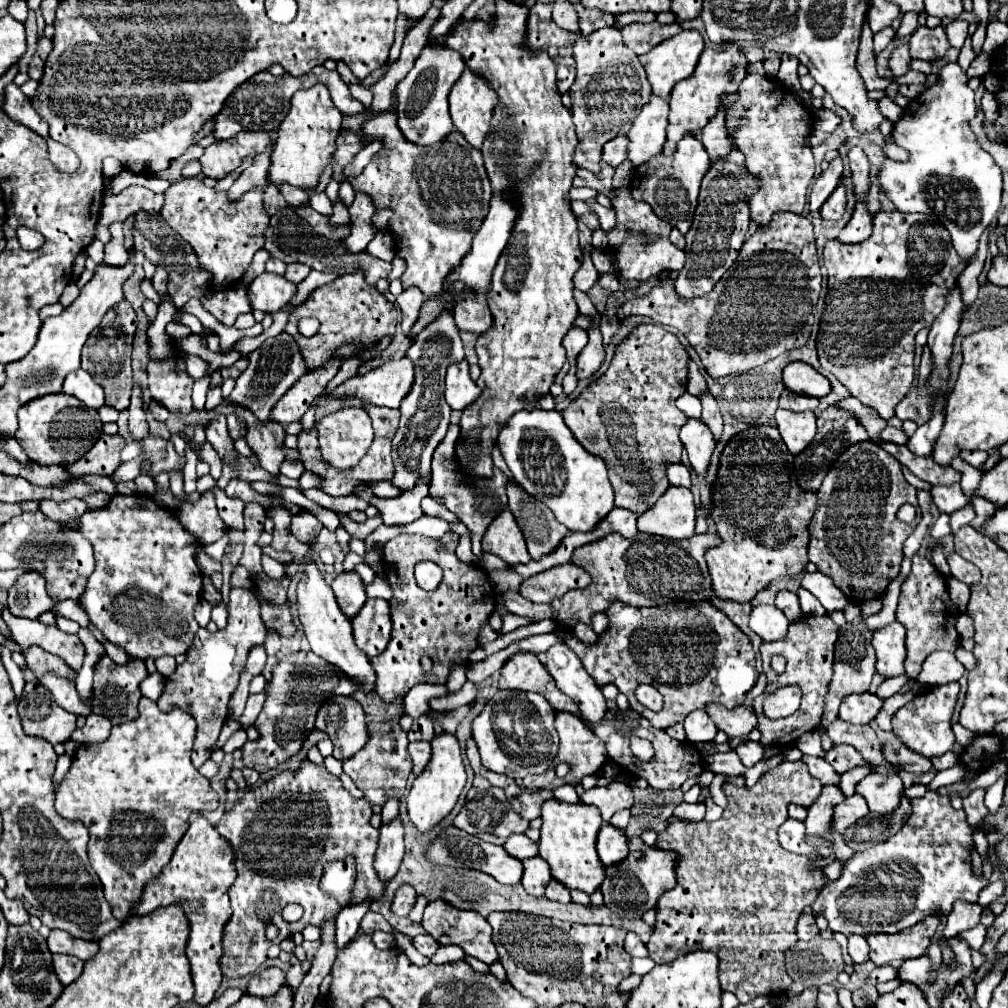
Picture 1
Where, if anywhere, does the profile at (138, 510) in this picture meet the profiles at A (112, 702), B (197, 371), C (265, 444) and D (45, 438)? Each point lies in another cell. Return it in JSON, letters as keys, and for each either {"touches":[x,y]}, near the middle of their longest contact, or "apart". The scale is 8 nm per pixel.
{"A":{"touches":[137,658]},"B":"apart","C":"apart","D":"apart"}

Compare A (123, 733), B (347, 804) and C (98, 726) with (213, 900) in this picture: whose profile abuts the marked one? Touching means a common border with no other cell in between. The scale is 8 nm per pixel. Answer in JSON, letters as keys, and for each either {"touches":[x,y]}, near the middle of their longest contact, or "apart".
{"A":{"touches":[168,862]},"B":{"touches":[227,894]},"C":"apart"}

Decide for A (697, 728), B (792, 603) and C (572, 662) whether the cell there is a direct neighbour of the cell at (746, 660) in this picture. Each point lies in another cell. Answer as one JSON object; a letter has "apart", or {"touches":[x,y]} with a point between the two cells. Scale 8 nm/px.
{"A":{"touches":[692,711]},"B":"apart","C":{"touches":[581,664]}}

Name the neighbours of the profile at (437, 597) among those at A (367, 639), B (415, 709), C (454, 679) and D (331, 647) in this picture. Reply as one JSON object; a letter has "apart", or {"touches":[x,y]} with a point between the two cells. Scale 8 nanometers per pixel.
{"A":{"touches":[390,632]},"B":{"touches":[419,683]},"C":{"touches":[450,669]},"D":{"touches":[374,673]}}

